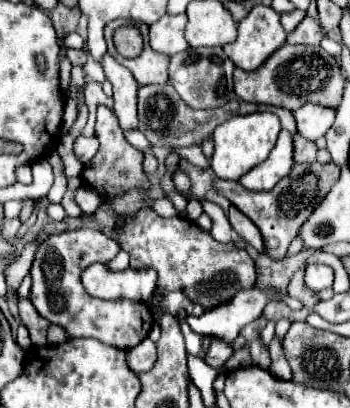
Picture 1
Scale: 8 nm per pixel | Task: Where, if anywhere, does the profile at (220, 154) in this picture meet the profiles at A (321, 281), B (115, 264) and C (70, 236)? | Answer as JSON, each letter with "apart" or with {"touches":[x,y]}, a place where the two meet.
{"A":"apart","B":"apart","C":"apart"}

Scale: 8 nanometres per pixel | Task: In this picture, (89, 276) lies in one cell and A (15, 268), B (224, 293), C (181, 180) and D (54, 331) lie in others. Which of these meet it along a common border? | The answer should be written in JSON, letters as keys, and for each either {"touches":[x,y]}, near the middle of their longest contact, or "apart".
{"A":"apart","B":{"touches":[145,268]},"C":"apart","D":"apart"}

